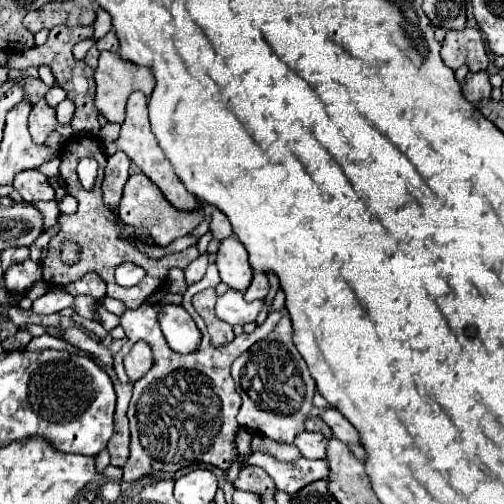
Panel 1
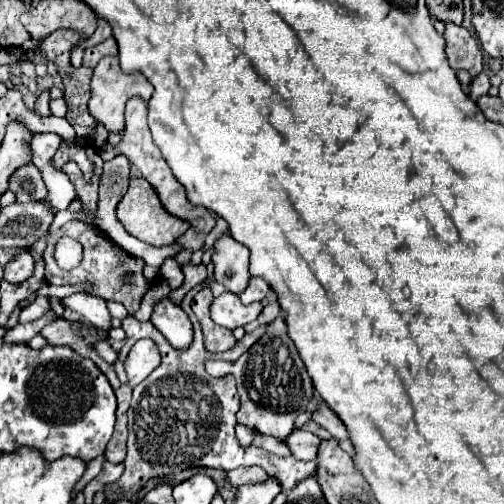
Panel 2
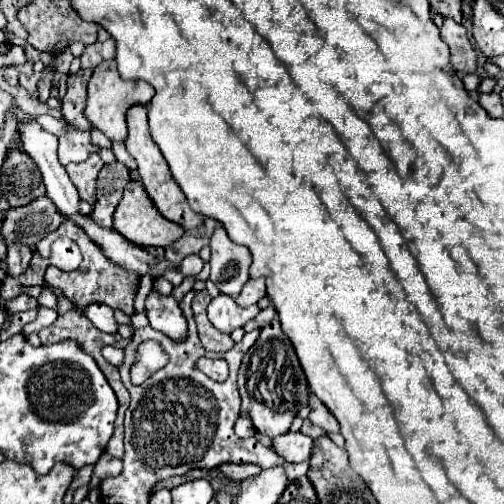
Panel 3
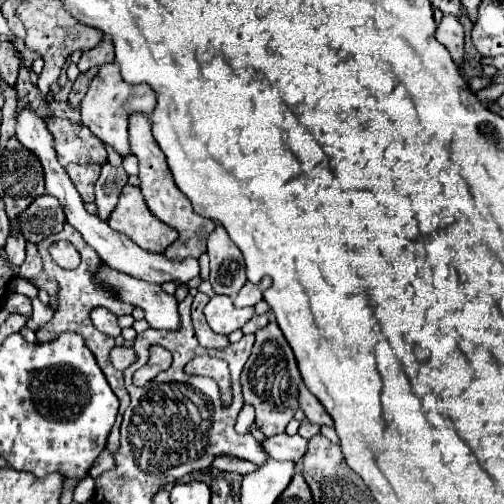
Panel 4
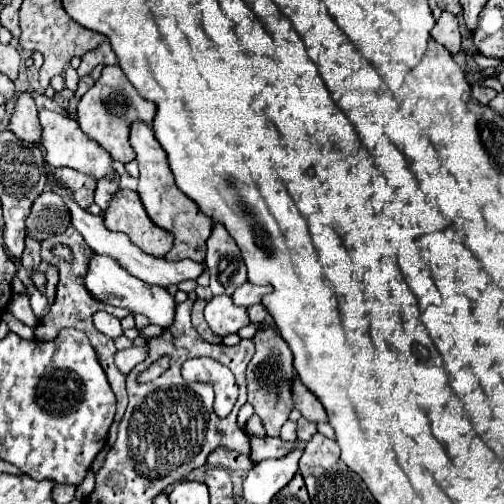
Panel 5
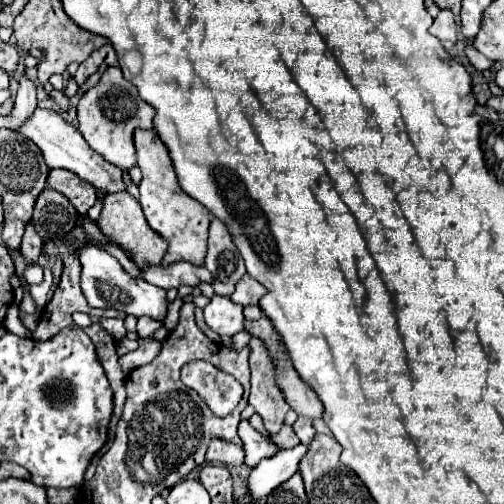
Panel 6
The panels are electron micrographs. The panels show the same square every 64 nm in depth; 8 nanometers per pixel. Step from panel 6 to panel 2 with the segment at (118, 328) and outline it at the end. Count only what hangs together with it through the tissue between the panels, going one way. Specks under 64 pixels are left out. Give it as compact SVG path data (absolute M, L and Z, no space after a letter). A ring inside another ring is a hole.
M82 292L82 294L72 294L68 298L62 298L60 304L66 306L66 308L72 308L80 316L84 316L90 324L94 324L102 330L108 330L110 314L108 314L106 302L102 298L96 298L96 296L90 296L86 292Z

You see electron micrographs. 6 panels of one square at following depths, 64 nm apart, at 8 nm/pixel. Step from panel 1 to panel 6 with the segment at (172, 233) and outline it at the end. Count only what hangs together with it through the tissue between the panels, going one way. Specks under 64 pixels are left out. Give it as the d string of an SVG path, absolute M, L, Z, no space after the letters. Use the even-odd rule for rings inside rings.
M116 192L116 194L106 194L104 198L104 208L102 208L102 214L98 218L98 226L100 230L110 238L114 240L138 266L150 262L150 264L160 264L164 254L166 254L166 248L168 248L168 242L162 240L162 236L158 232L154 232L144 214L142 214L142 206L138 204L138 200L130 194L130 192Z

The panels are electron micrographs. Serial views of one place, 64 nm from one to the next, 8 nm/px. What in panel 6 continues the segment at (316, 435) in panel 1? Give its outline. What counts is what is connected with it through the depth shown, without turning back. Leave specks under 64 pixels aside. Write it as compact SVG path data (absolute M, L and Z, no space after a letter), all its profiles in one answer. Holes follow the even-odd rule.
M242 420L240 426L238 426L238 434L244 442L244 452L246 452L246 466L254 468L262 458L270 458L274 456L280 448L268 438L268 436L262 436L260 432L256 432L248 420Z

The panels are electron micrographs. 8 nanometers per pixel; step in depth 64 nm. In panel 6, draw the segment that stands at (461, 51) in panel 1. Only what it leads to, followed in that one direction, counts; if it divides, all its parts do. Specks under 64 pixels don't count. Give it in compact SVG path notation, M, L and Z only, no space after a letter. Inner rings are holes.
M440 10L438 18L430 26L430 34L434 34L446 50L452 50L456 46L456 24L454 24L454 14Z

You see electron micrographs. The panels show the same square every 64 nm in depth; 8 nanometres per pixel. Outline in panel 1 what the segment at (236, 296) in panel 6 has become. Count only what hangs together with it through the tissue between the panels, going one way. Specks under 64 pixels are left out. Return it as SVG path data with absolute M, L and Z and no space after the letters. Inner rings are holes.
M256 272L250 288L244 292L244 298L246 298L248 302L252 302L252 300L256 300L256 298L264 298L264 296L268 294L268 290L270 290L268 276L266 276L264 272Z

